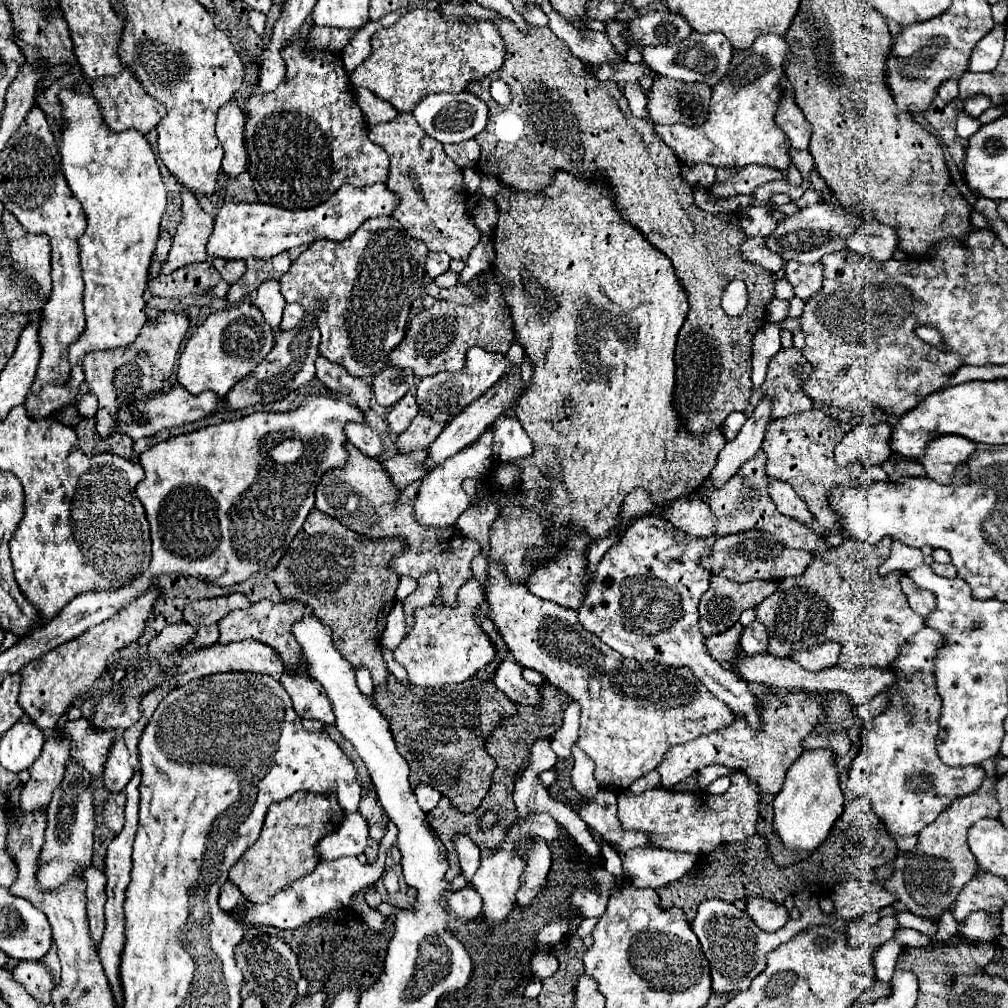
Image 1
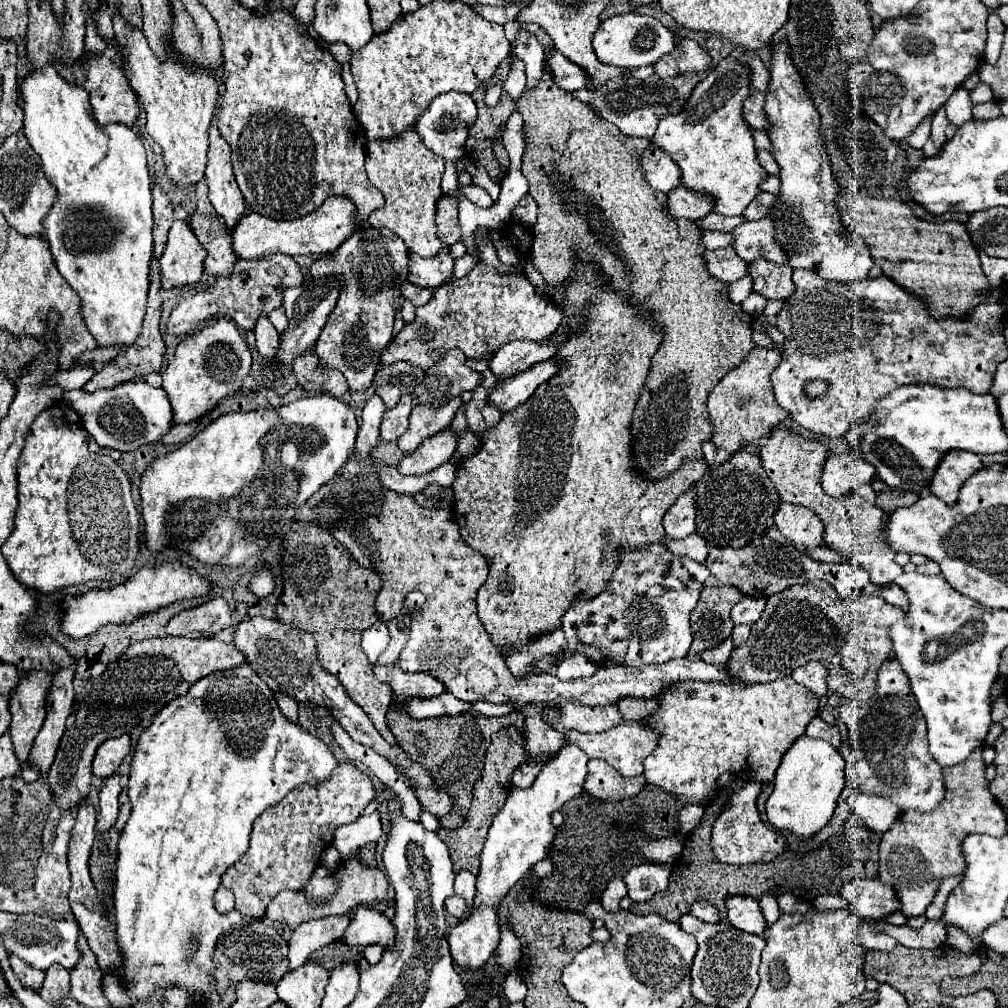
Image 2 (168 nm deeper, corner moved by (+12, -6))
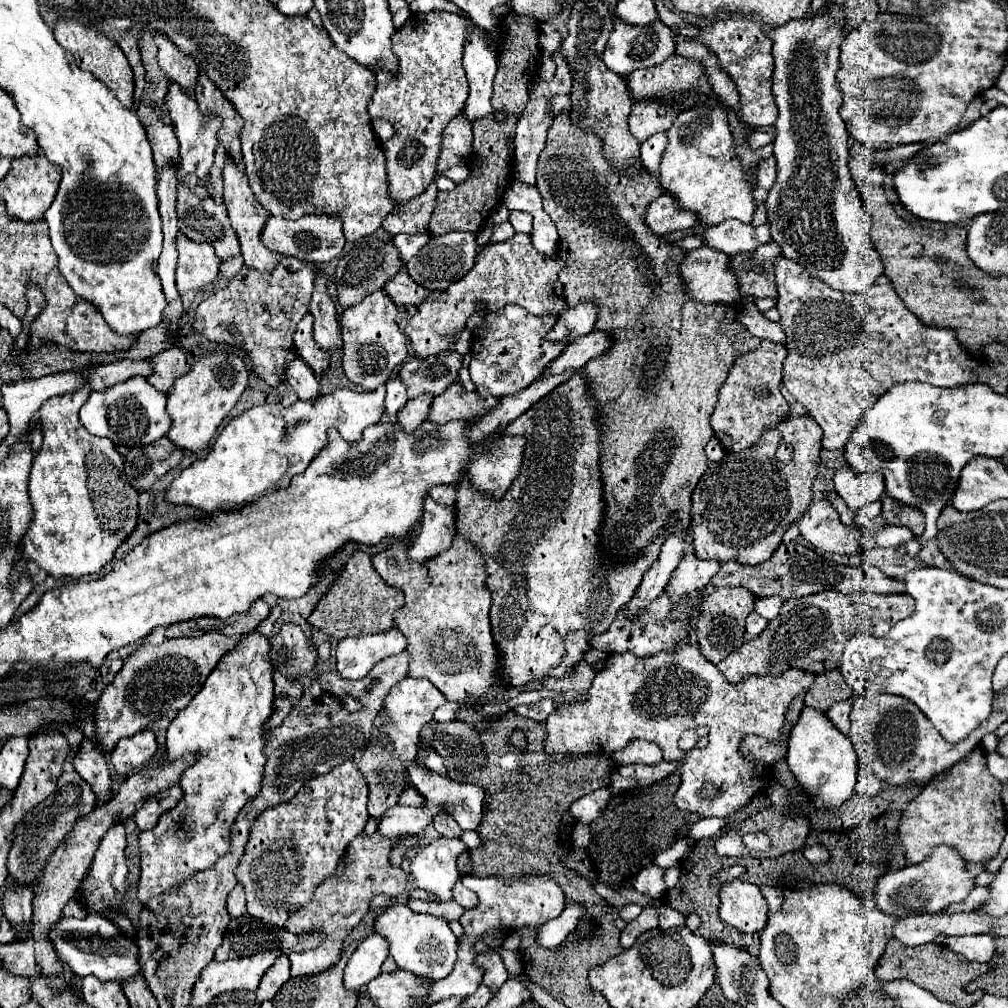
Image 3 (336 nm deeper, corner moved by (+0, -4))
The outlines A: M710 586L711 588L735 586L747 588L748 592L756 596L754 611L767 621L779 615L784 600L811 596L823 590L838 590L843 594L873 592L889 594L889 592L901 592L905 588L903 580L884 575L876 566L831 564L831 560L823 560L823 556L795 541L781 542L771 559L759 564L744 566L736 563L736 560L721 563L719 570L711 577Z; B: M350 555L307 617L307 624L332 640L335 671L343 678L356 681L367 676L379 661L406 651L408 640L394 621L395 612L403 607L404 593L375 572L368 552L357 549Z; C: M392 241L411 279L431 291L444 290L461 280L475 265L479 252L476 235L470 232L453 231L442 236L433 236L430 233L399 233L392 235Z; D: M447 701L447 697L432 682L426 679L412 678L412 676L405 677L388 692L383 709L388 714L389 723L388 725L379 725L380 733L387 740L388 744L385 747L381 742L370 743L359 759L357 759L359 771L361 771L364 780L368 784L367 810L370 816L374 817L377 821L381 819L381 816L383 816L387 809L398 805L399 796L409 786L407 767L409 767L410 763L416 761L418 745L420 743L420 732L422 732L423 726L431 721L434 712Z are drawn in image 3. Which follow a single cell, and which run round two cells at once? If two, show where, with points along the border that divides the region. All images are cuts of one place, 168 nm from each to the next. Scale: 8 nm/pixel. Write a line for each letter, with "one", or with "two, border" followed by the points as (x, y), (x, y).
A: two, border (756, 598), (779, 595), (784, 599)
B: two, border (394, 626), (392, 625), (376, 633), (357, 637), (344, 637), (334, 644)
C: two, border (430, 235), (429, 239), (405, 266)
D: one

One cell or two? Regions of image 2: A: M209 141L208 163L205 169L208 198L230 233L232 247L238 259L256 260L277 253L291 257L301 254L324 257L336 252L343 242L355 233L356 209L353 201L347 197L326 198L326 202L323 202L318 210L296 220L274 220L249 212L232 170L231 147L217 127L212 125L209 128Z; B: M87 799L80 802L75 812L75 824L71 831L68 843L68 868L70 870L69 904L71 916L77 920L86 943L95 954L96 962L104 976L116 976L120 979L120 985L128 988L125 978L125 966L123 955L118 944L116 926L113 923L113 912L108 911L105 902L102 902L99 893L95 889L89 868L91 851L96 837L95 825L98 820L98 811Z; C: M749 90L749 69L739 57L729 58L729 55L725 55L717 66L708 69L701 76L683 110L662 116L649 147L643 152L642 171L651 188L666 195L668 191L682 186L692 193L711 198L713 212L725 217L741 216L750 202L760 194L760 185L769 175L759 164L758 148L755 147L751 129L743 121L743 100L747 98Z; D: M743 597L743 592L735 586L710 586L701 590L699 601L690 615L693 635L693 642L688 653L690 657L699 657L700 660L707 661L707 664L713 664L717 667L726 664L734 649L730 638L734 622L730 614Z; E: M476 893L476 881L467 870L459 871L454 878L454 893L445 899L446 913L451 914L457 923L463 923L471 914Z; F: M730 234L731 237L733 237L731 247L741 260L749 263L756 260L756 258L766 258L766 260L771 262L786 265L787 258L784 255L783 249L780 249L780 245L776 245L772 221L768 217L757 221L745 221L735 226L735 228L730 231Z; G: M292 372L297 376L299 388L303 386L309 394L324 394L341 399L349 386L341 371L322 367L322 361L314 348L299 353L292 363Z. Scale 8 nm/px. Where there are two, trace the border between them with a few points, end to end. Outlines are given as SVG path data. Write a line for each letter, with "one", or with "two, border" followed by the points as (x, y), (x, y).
A: two, border (248, 211), (238, 222), (230, 233)
B: one
C: two, border (650, 143), (653, 142), (668, 153), (678, 168), (679, 183), (681, 185)
D: two, border (729, 638), (727, 637), (719, 645), (708, 649), (698, 656)
E: two, border (454, 893), (460, 895), (465, 901), (464, 911), (456, 921)
F: one
G: one

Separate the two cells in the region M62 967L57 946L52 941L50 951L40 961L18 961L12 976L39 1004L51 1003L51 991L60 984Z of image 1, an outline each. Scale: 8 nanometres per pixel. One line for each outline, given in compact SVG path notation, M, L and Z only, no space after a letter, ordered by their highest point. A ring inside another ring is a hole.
M52 941L50 951L48 951L47 954L43 956L43 958L40 958L40 963L43 963L44 969L47 969L52 978L52 983L59 985L61 980L62 967L57 954L57 946L54 941Z
M18 961L18 965L12 971L16 983L25 988L28 995L35 998L39 1004L51 1003L51 991L56 986L47 969L44 969L40 961Z

